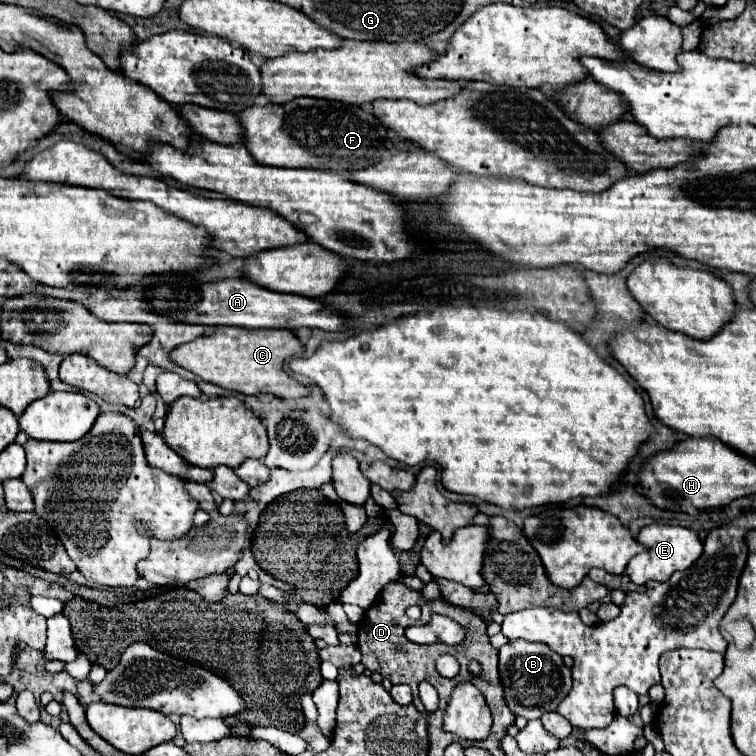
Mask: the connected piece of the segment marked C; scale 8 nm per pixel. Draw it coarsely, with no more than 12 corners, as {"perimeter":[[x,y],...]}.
{"perimeter":[[218,327],[170,359],[244,395],[298,399],[294,331]]}

